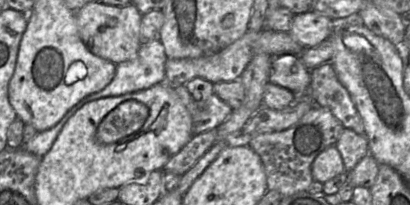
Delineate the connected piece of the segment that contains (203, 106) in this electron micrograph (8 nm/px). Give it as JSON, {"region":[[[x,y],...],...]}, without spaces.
{"region":[[[185,85],[173,87],[192,117],[193,135],[217,129],[232,113],[233,109],[216,94],[204,103],[196,103]]]}

